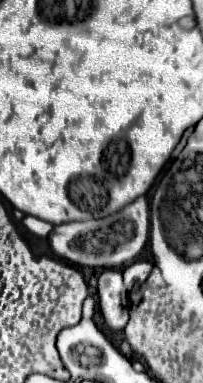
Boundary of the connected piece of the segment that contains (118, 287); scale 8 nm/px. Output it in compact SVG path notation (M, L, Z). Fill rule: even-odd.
M104 270L98 276L97 295L100 312L108 328L122 330L128 322L128 300L120 270Z

